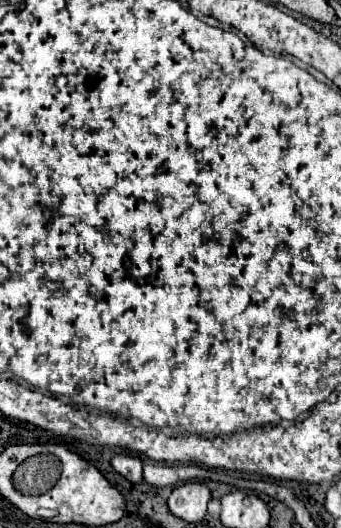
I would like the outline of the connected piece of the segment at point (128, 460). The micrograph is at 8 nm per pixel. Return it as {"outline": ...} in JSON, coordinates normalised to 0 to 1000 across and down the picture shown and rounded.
{"outline":[[[337,862],[331,866],[331,888],[372,903],[384,915],[413,915],[419,911],[419,877],[402,862]]]}

